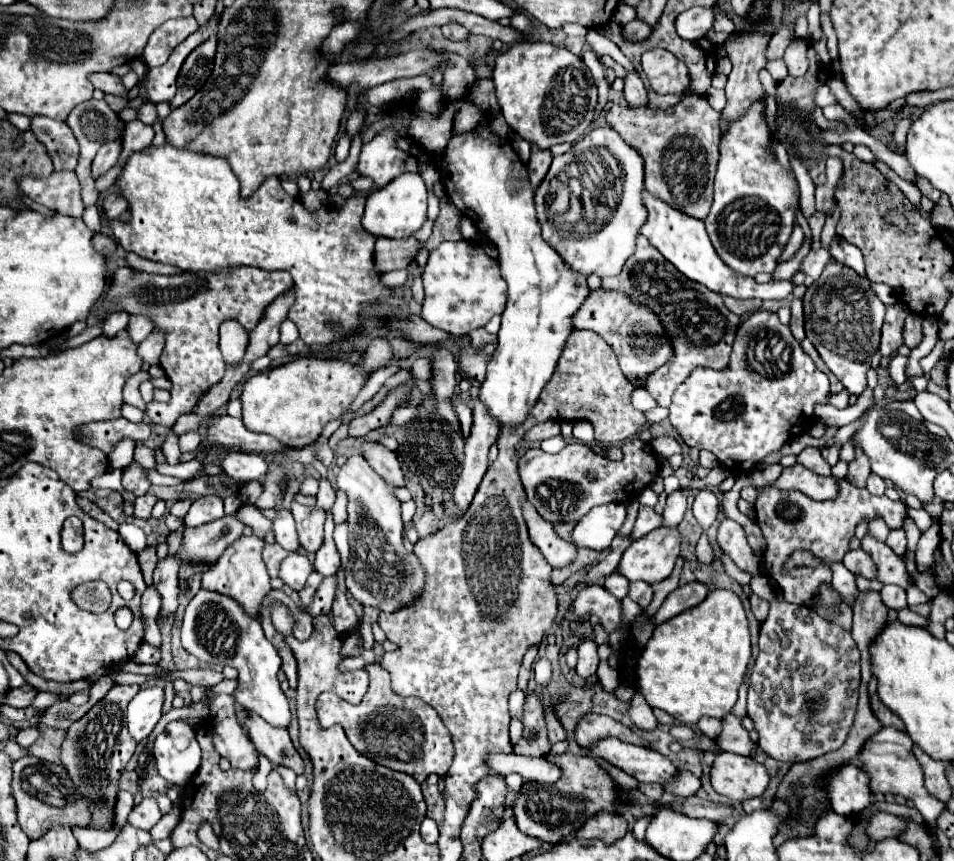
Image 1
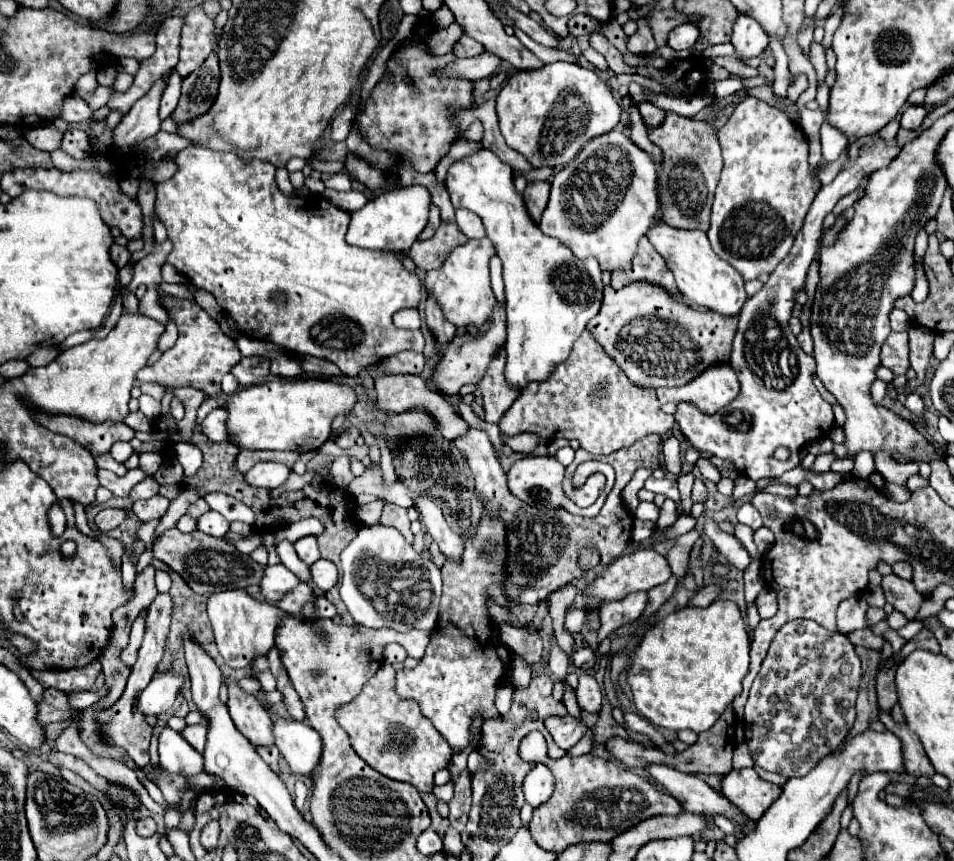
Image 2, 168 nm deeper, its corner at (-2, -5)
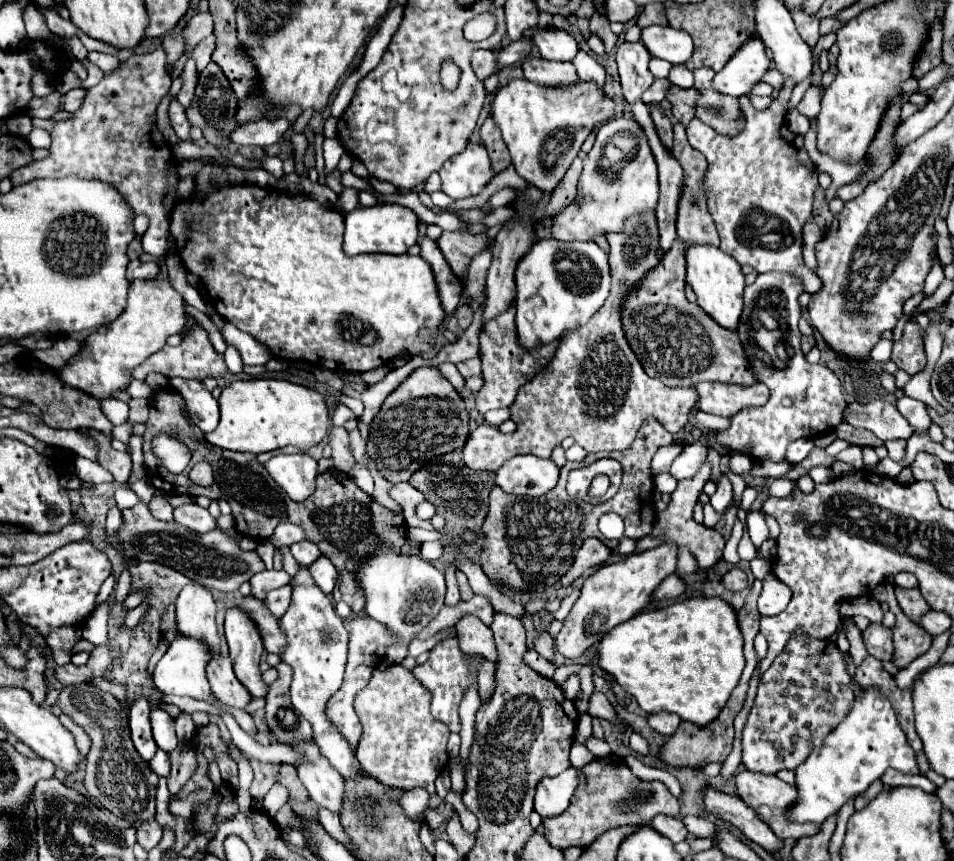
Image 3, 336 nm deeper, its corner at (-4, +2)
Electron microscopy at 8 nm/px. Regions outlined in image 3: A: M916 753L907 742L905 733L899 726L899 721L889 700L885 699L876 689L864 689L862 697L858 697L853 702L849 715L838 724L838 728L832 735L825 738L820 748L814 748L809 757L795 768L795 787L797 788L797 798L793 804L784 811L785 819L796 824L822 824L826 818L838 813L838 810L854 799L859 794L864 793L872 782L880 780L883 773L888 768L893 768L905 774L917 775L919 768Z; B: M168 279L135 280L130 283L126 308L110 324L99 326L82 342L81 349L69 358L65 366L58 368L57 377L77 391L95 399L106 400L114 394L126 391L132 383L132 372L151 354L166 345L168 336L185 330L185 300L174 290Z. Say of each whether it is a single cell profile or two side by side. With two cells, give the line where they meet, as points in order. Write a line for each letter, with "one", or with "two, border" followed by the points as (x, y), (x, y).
A: one
B: one

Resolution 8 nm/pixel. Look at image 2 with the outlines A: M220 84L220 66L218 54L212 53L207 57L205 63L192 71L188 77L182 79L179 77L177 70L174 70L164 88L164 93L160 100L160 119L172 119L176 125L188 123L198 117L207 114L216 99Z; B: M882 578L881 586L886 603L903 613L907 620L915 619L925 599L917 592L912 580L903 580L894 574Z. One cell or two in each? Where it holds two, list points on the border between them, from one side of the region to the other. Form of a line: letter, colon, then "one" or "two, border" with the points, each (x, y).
A: two, border (182, 80), (180, 97), (170, 118)
B: one

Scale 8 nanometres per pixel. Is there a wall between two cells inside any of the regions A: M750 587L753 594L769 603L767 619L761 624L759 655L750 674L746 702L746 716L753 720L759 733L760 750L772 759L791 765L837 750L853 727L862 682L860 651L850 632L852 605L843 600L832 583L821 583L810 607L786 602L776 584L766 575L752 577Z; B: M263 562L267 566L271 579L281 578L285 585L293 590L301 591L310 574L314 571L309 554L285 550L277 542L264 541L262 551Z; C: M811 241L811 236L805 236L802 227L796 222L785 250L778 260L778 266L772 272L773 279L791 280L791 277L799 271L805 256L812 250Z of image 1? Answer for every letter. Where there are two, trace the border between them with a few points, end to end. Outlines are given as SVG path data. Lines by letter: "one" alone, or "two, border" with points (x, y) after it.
A: two, border (810, 606), (824, 619), (841, 625), (849, 631)
B: two, border (290, 553), (280, 562), (277, 571), (278, 577)
C: two, border (804, 235), (800, 246), (785, 261), (781, 261), (778, 264)

